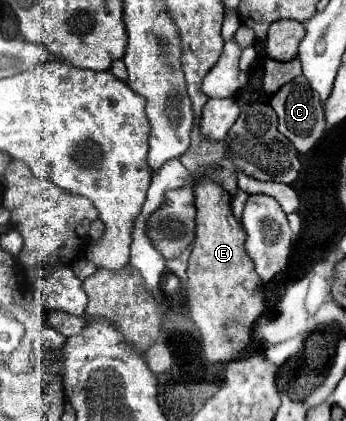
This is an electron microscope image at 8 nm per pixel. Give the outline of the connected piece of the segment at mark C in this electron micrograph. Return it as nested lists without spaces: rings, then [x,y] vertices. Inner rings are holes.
[[[297,76],[295,80],[281,86],[271,98],[271,108],[279,116],[279,132],[283,132],[283,136],[287,136],[295,144],[295,148],[303,154],[309,152],[317,144],[317,140],[323,136],[323,132],[327,130],[325,112],[323,112],[319,94],[309,86],[305,76]]]

